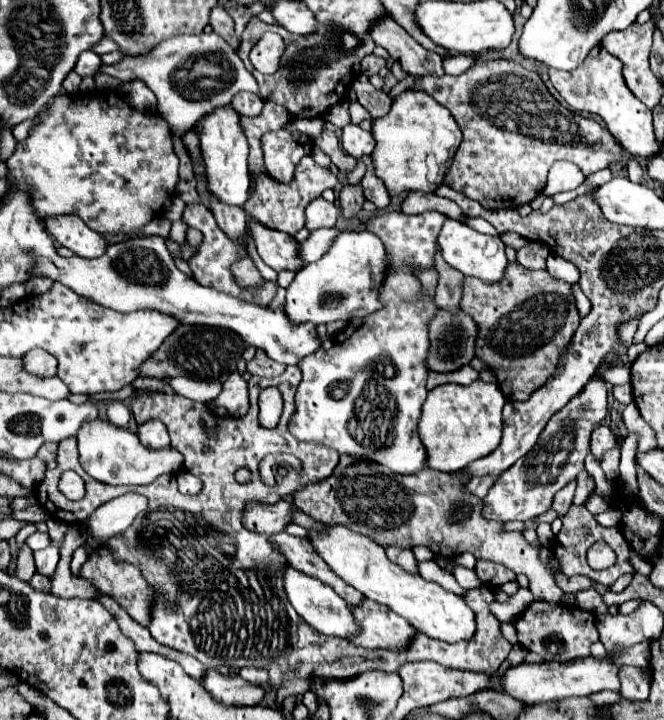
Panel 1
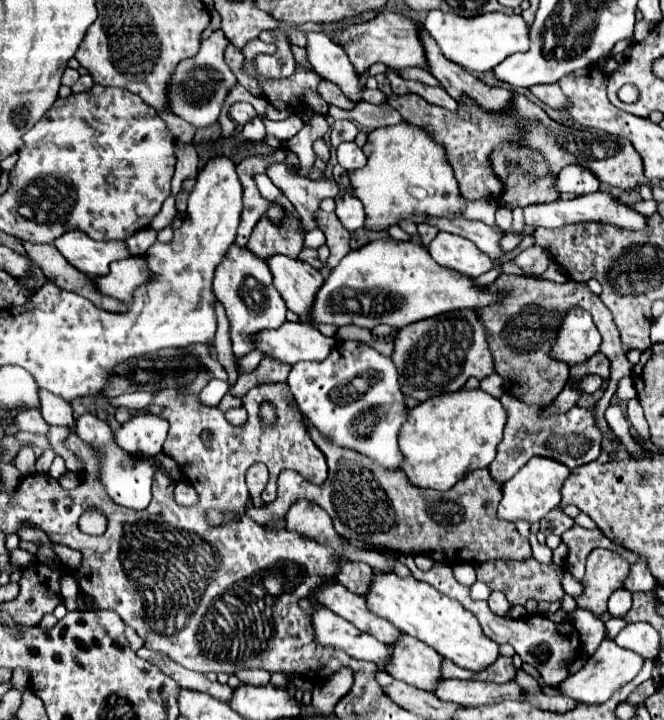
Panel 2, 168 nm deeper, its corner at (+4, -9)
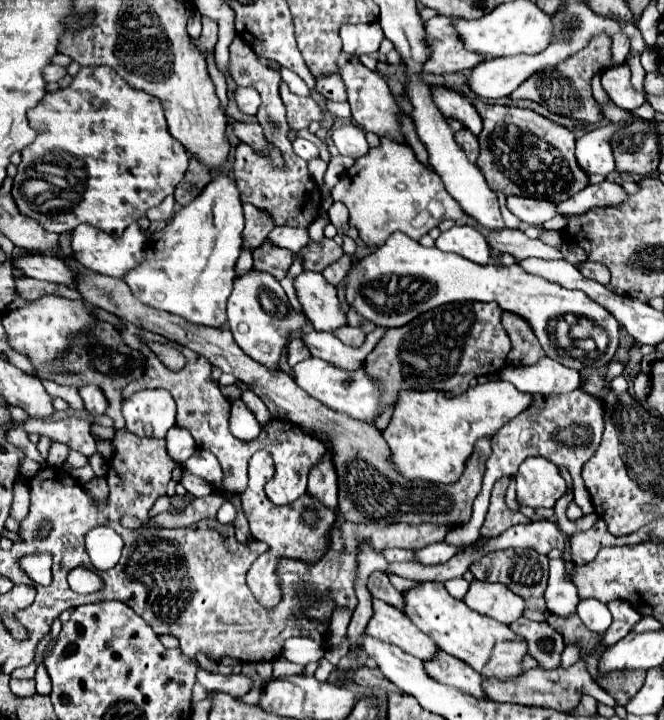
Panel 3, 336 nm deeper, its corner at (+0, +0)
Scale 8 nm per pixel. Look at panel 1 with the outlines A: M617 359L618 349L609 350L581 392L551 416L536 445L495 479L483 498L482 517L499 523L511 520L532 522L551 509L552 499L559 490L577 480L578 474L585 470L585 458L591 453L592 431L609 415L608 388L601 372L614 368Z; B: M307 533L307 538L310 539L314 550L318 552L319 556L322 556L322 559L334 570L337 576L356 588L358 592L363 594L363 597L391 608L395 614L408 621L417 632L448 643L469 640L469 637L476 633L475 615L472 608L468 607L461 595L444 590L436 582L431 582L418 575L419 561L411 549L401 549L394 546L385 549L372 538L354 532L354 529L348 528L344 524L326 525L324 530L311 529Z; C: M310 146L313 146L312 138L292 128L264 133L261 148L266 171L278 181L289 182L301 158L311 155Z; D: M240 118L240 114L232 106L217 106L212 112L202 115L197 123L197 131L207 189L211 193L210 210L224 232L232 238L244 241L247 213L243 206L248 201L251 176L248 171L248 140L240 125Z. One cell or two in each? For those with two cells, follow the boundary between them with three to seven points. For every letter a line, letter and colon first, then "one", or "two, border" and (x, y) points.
A: one
B: two, border (385, 549), (385, 554), (391, 561), (407, 571), (417, 574)
C: one
D: two, border (211, 195), (226, 203), (242, 207)

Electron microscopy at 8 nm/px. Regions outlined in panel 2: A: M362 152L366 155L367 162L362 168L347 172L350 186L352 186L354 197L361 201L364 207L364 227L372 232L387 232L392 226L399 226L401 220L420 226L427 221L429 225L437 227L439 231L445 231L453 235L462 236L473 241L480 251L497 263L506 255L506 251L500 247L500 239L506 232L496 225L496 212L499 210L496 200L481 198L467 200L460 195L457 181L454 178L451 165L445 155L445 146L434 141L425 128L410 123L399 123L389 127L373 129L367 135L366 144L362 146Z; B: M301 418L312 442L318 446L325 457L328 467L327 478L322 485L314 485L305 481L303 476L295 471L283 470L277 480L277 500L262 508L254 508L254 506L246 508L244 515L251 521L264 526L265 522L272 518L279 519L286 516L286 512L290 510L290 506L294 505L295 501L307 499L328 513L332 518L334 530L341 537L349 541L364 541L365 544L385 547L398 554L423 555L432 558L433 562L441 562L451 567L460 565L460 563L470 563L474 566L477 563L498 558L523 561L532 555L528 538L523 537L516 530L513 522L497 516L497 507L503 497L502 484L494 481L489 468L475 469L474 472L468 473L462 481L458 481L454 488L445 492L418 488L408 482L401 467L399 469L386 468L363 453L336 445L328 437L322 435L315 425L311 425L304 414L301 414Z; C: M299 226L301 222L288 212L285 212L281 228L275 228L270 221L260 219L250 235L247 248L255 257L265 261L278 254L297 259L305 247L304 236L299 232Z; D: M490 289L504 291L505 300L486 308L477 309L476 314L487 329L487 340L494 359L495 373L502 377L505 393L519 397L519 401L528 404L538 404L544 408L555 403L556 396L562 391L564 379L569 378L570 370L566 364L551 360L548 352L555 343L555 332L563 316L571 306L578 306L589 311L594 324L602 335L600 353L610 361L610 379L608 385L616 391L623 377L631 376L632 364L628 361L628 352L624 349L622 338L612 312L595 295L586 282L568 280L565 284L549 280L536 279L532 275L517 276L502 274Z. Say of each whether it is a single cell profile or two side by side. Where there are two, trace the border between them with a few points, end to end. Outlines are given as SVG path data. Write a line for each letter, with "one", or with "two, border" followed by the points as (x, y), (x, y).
A: two, border (427, 220), (430, 216), (462, 217), (478, 220), (497, 228)
B: one
C: one
D: one

